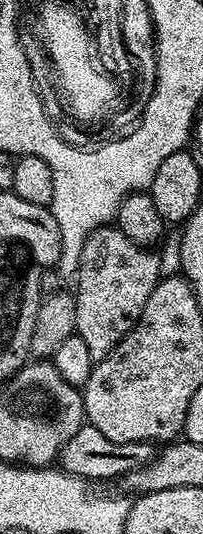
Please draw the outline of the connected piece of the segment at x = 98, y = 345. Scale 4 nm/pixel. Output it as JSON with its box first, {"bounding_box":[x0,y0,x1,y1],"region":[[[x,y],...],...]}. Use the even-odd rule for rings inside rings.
{"bounding_box":[73,224,161,362],"region":[[[114,224],[94,229],[81,247],[79,272],[73,286],[77,303],[75,332],[89,347],[92,362],[103,361],[141,319],[149,295],[161,279],[156,250],[133,243]]]}

